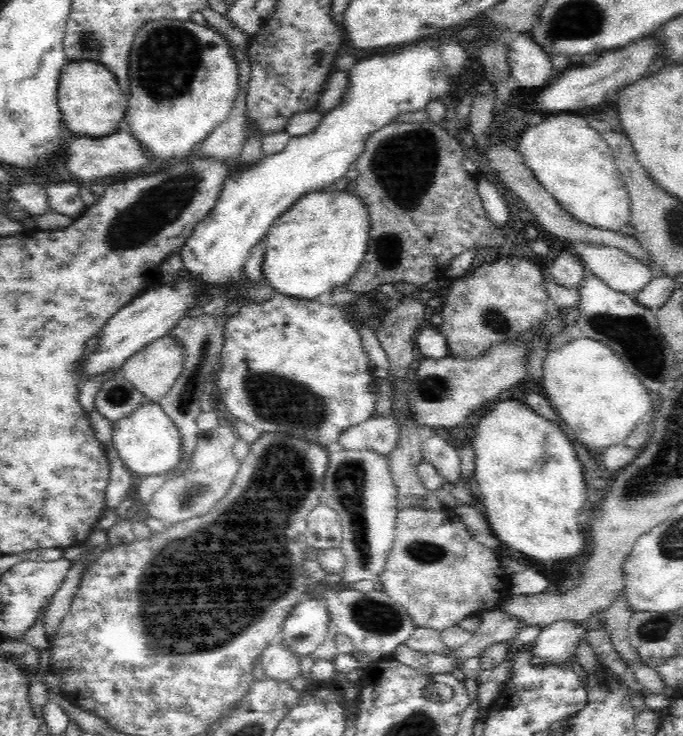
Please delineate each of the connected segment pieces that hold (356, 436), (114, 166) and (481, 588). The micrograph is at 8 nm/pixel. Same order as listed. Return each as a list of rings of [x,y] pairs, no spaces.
[[[394,414],[375,415],[356,426],[346,428],[339,443],[344,450],[376,451],[388,457],[398,446],[400,427]]]
[[[117,131],[104,137],[88,137],[86,135],[76,135],[68,143],[66,148],[66,168],[74,174],[76,178],[83,181],[98,181],[107,175],[120,174],[120,172],[130,172],[130,170],[140,170],[150,162],[148,149],[128,132]]]
[[[404,508],[404,510],[397,512],[395,539],[394,542],[392,542],[392,550],[390,550],[390,554],[388,554],[388,560],[386,560],[386,570],[380,574],[378,580],[382,586],[380,590],[386,592],[395,602],[403,604],[403,606],[406,607],[417,627],[428,627],[443,631],[458,624],[459,620],[480,616],[484,611],[495,609],[502,598],[505,598],[506,595],[510,593],[509,575],[502,571],[502,563],[502,557],[496,556],[492,549],[474,540],[470,532],[468,532],[468,528],[464,525],[464,522],[454,513],[454,508],[440,511],[426,510],[425,508]]]

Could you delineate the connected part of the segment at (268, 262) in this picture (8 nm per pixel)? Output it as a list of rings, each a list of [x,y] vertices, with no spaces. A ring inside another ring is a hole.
[[[318,189],[292,203],[268,229],[264,238],[266,247],[263,263],[264,281],[274,291],[292,298],[314,299],[324,292],[346,285],[360,268],[368,250],[370,240],[370,213],[368,205],[357,193],[347,189],[328,191]]]

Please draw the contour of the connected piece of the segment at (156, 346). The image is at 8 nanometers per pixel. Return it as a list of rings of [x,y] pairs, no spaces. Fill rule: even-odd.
[[[166,335],[150,341],[143,349],[128,358],[122,365],[120,372],[123,373],[125,380],[146,397],[146,400],[159,403],[168,394],[182,369],[183,352],[181,346],[170,335]]]

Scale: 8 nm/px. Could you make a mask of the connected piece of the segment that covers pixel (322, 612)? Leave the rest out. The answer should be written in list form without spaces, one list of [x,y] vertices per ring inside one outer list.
[[[307,597],[292,608],[282,624],[281,640],[290,651],[299,656],[312,655],[328,636],[331,621],[326,602]]]

